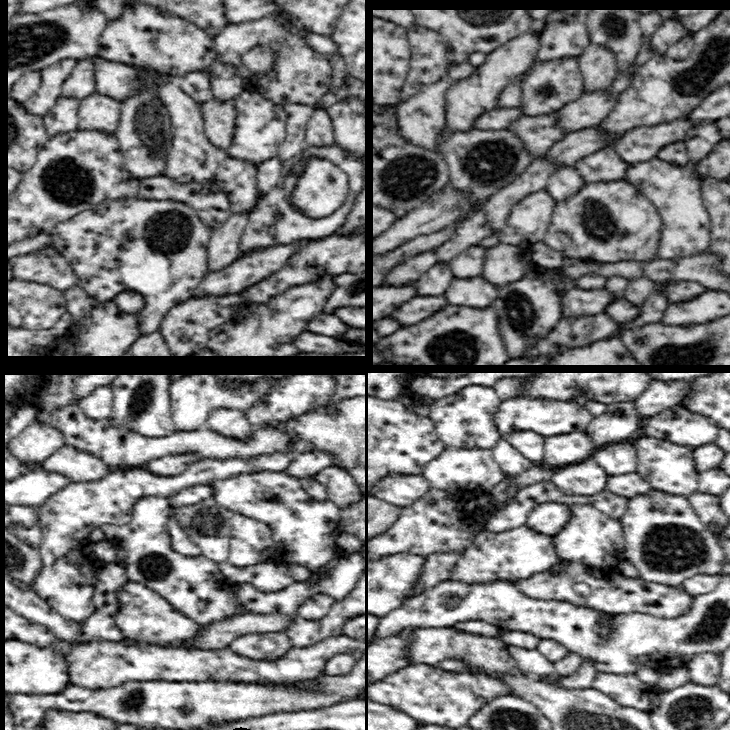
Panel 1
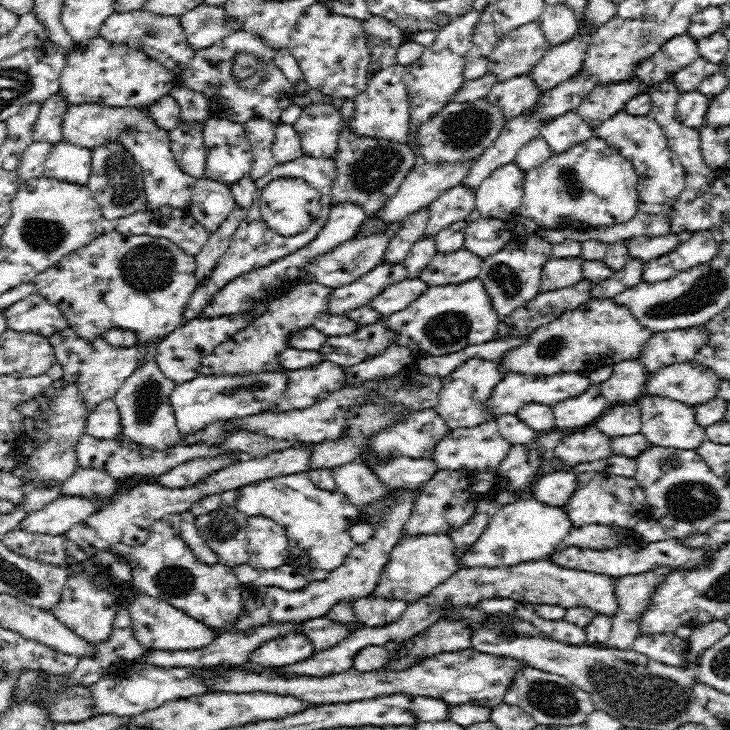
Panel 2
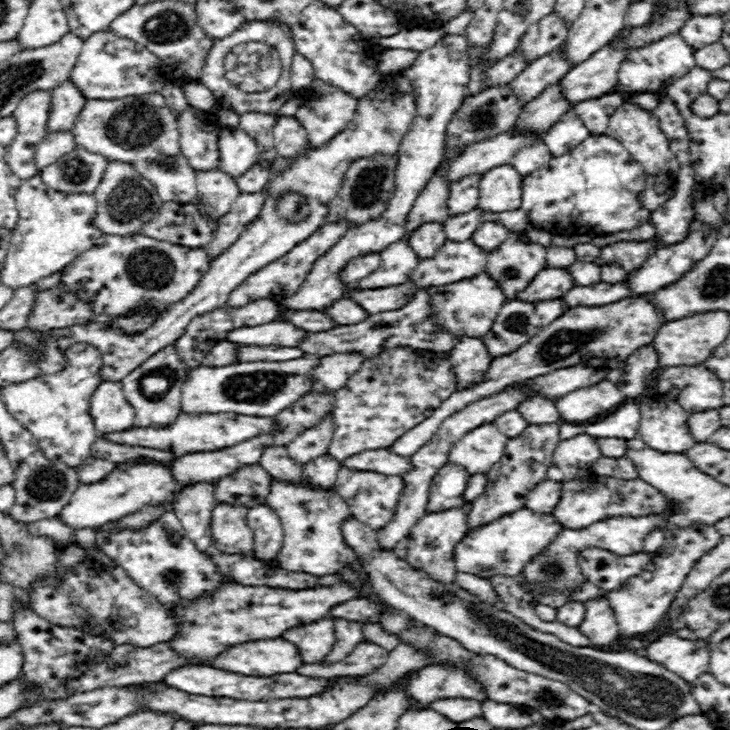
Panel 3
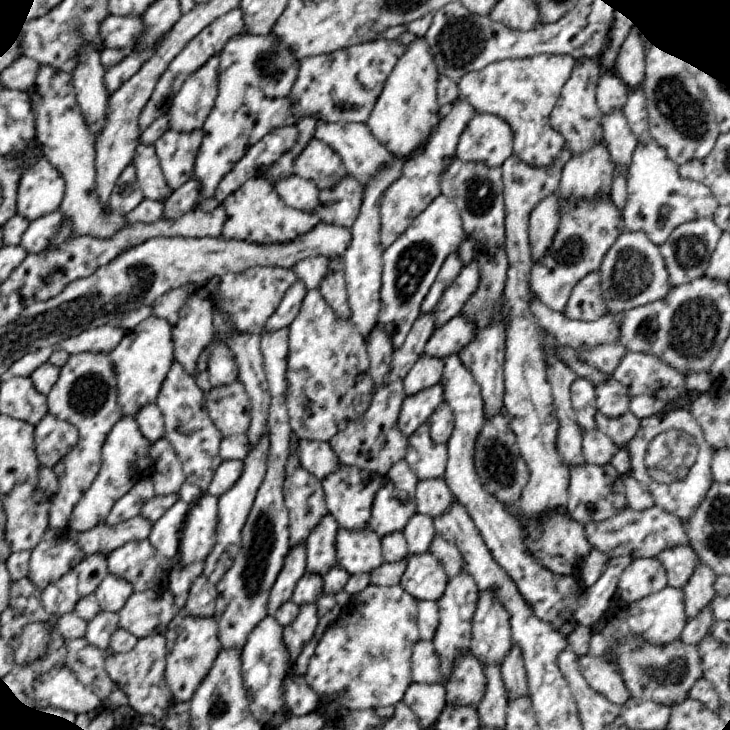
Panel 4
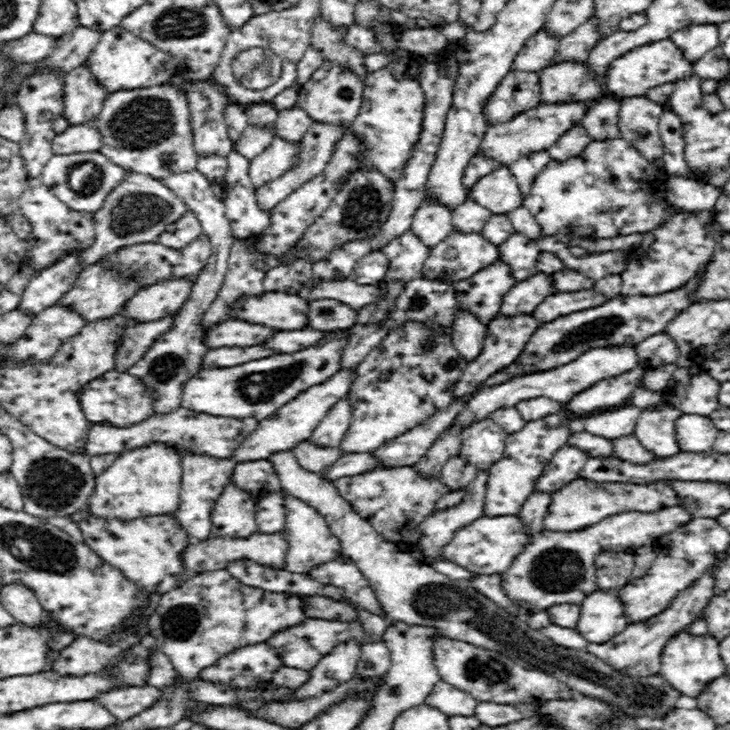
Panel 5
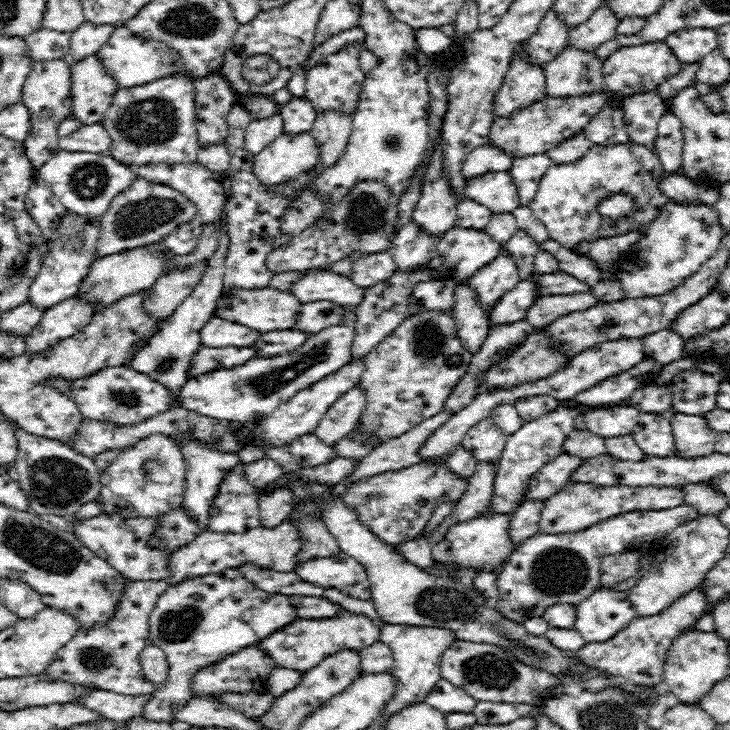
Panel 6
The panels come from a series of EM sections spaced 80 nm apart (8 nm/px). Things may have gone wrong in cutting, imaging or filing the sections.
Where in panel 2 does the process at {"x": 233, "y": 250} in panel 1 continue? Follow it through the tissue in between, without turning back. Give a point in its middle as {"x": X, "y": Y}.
{"x": 218, "y": 244}

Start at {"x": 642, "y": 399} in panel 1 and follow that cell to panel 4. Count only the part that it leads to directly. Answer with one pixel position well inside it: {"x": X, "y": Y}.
{"x": 192, "y": 643}

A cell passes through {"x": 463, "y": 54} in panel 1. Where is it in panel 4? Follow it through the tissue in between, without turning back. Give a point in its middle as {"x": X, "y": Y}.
{"x": 666, "y": 674}

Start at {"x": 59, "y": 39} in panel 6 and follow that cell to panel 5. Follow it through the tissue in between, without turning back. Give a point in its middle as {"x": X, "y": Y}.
{"x": 33, "y": 48}

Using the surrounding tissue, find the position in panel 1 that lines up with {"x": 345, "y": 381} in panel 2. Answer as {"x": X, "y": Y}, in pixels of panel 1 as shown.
{"x": 347, "y": 388}

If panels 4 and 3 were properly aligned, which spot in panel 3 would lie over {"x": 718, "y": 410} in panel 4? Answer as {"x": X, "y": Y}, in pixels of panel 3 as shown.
{"x": 189, "y": 56}

